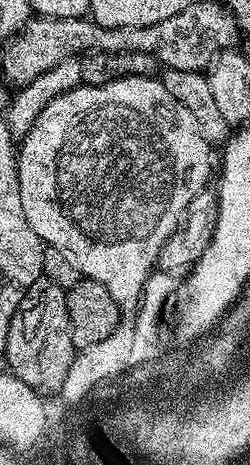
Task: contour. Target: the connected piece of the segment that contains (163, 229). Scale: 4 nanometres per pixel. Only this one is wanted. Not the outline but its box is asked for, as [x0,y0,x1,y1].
[16,76,213,312]

